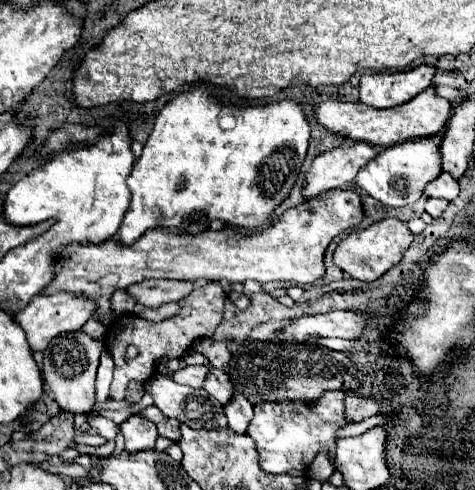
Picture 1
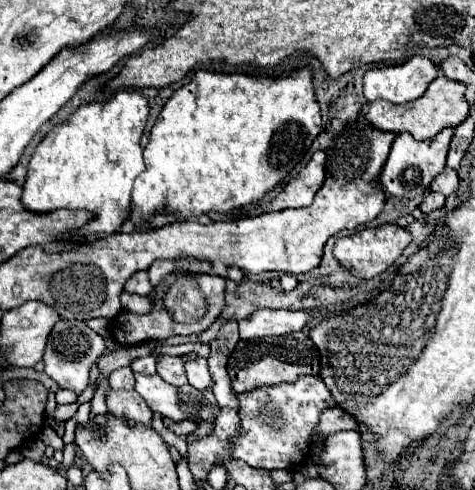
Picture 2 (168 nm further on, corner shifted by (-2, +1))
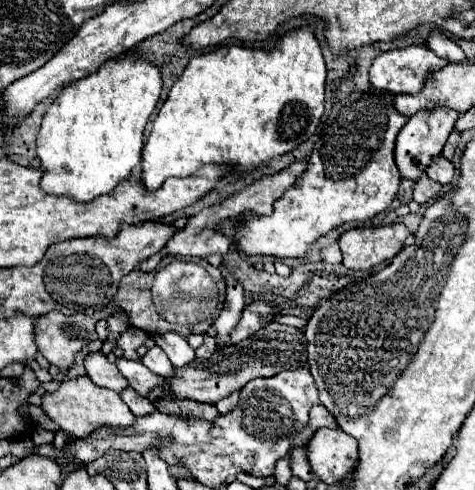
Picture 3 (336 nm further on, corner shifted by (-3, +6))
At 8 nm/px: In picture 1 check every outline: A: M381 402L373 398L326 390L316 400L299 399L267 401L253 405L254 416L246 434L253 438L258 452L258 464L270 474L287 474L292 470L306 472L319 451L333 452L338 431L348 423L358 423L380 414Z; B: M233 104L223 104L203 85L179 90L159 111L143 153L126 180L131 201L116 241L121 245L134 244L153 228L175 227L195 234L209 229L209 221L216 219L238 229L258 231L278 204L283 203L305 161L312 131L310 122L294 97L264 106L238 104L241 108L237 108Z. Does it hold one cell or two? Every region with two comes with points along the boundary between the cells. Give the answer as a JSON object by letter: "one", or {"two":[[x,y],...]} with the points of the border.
{"A":{"two":[[346,393],[343,400],[343,417],[348,422]]},"B":"one"}

